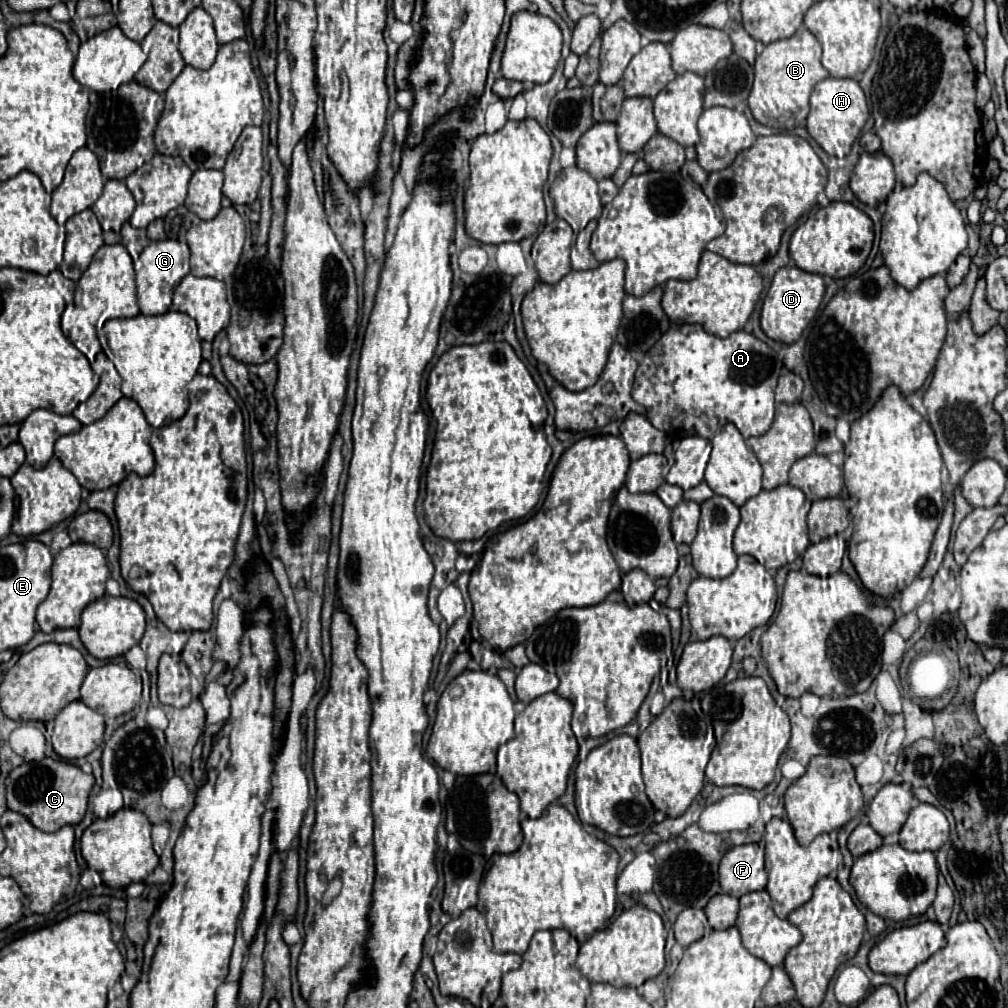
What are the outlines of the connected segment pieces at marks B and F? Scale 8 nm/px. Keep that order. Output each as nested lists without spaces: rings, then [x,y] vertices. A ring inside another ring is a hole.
[[[803,27],[789,39],[765,45],[763,53],[755,61],[755,81],[749,93],[749,109],[755,121],[783,131],[803,125],[809,115],[809,95],[815,83],[827,77],[829,71],[821,65],[821,45],[809,29]]]
[[[753,843],[729,849],[721,859],[718,879],[721,889],[733,897],[765,889],[767,873],[763,867],[761,845]]]

